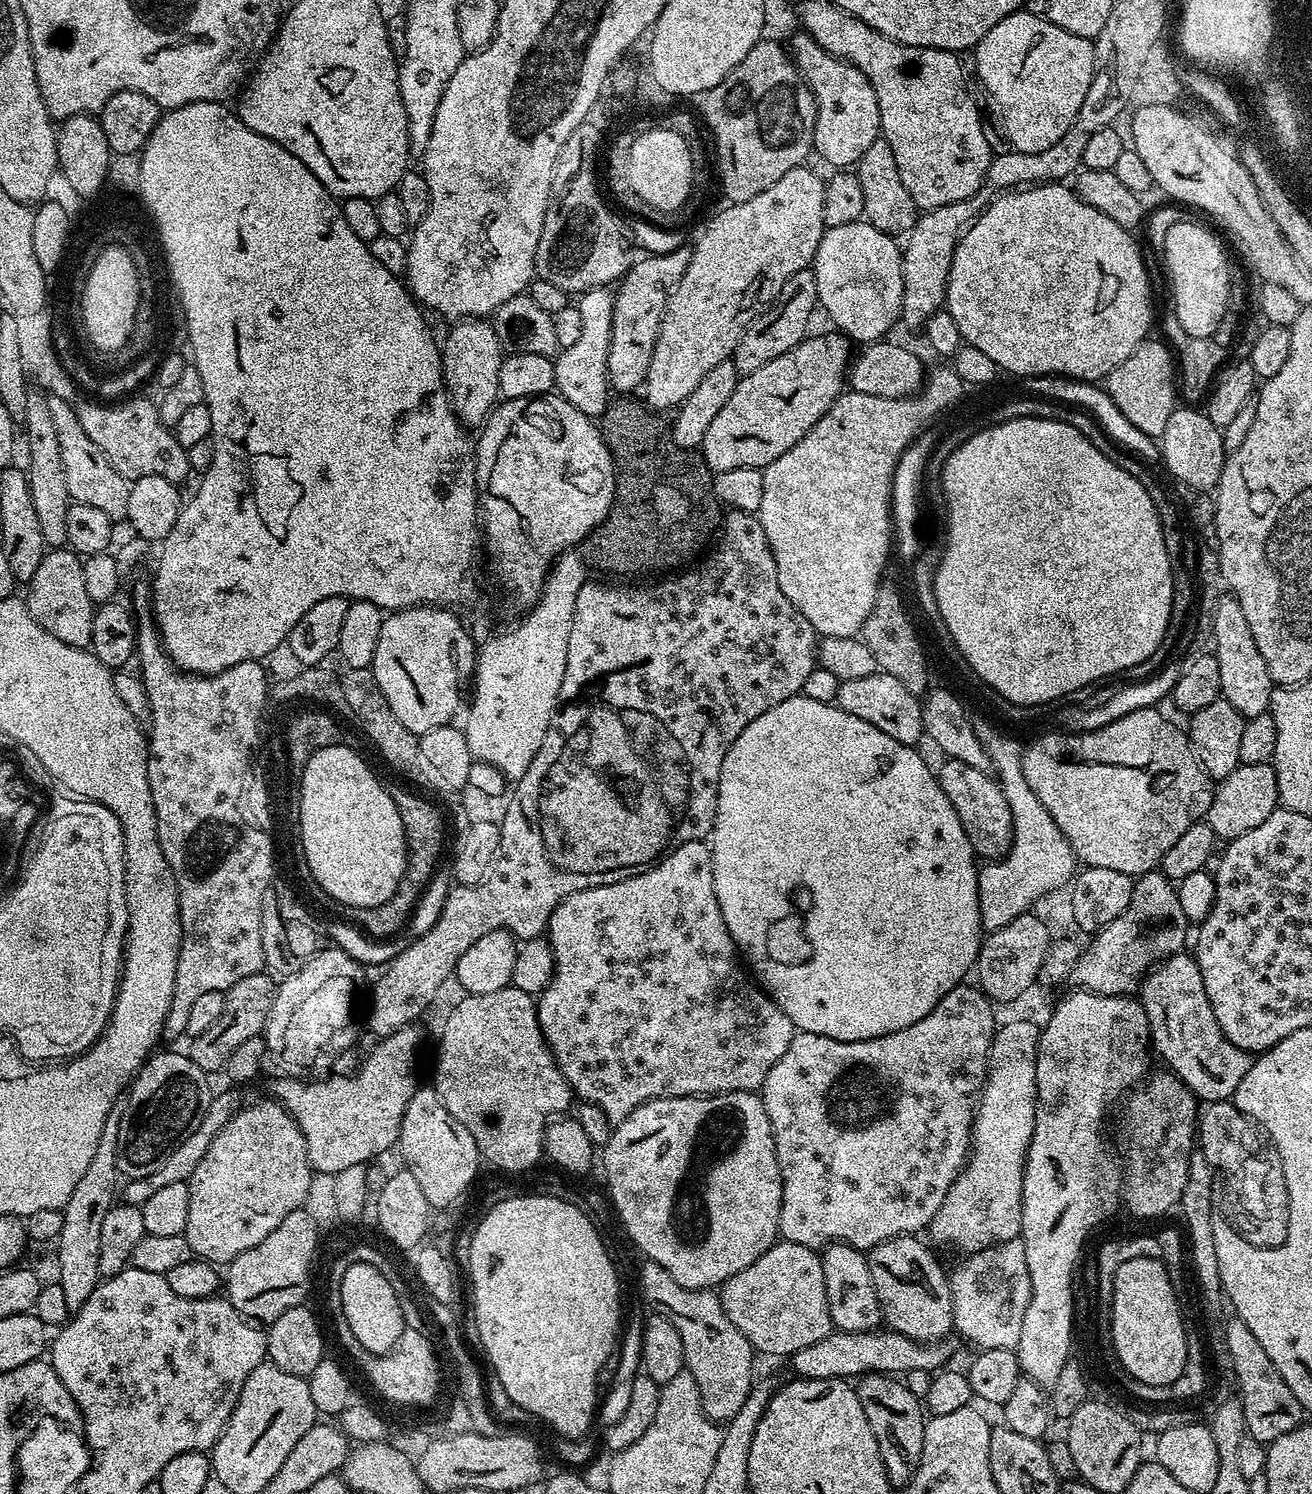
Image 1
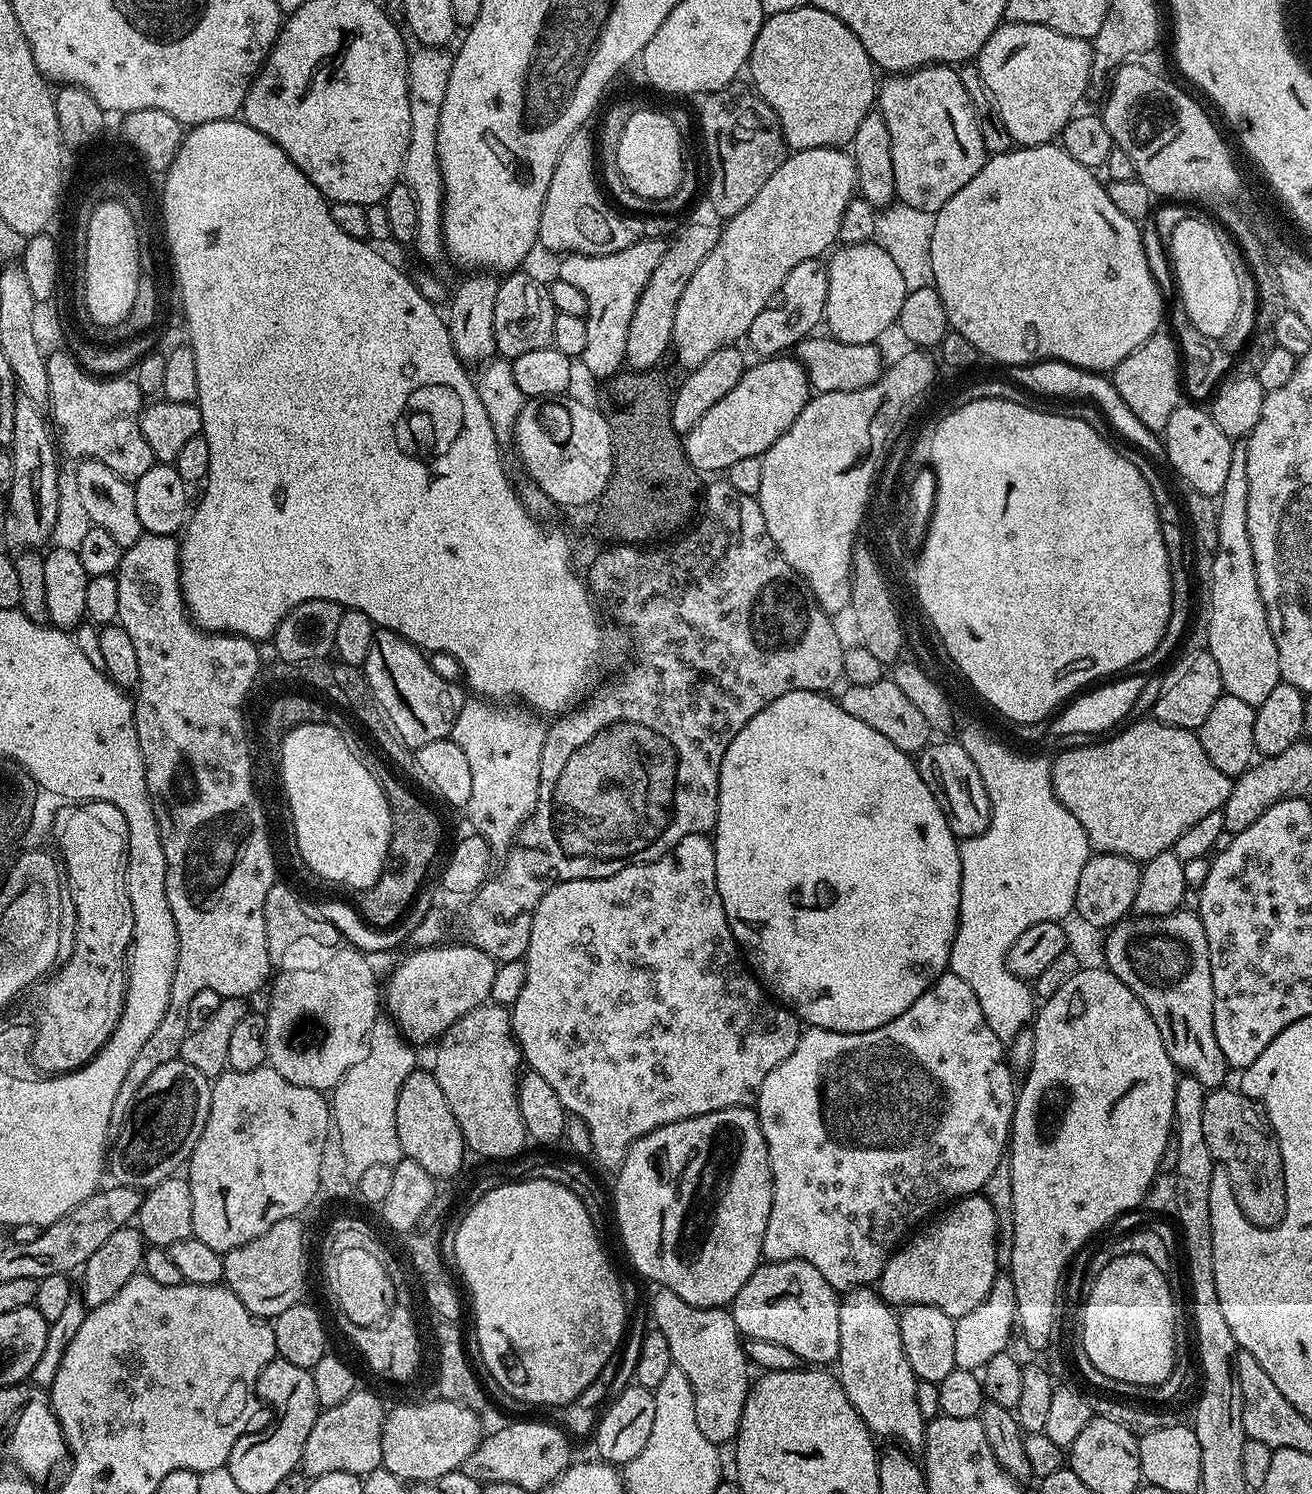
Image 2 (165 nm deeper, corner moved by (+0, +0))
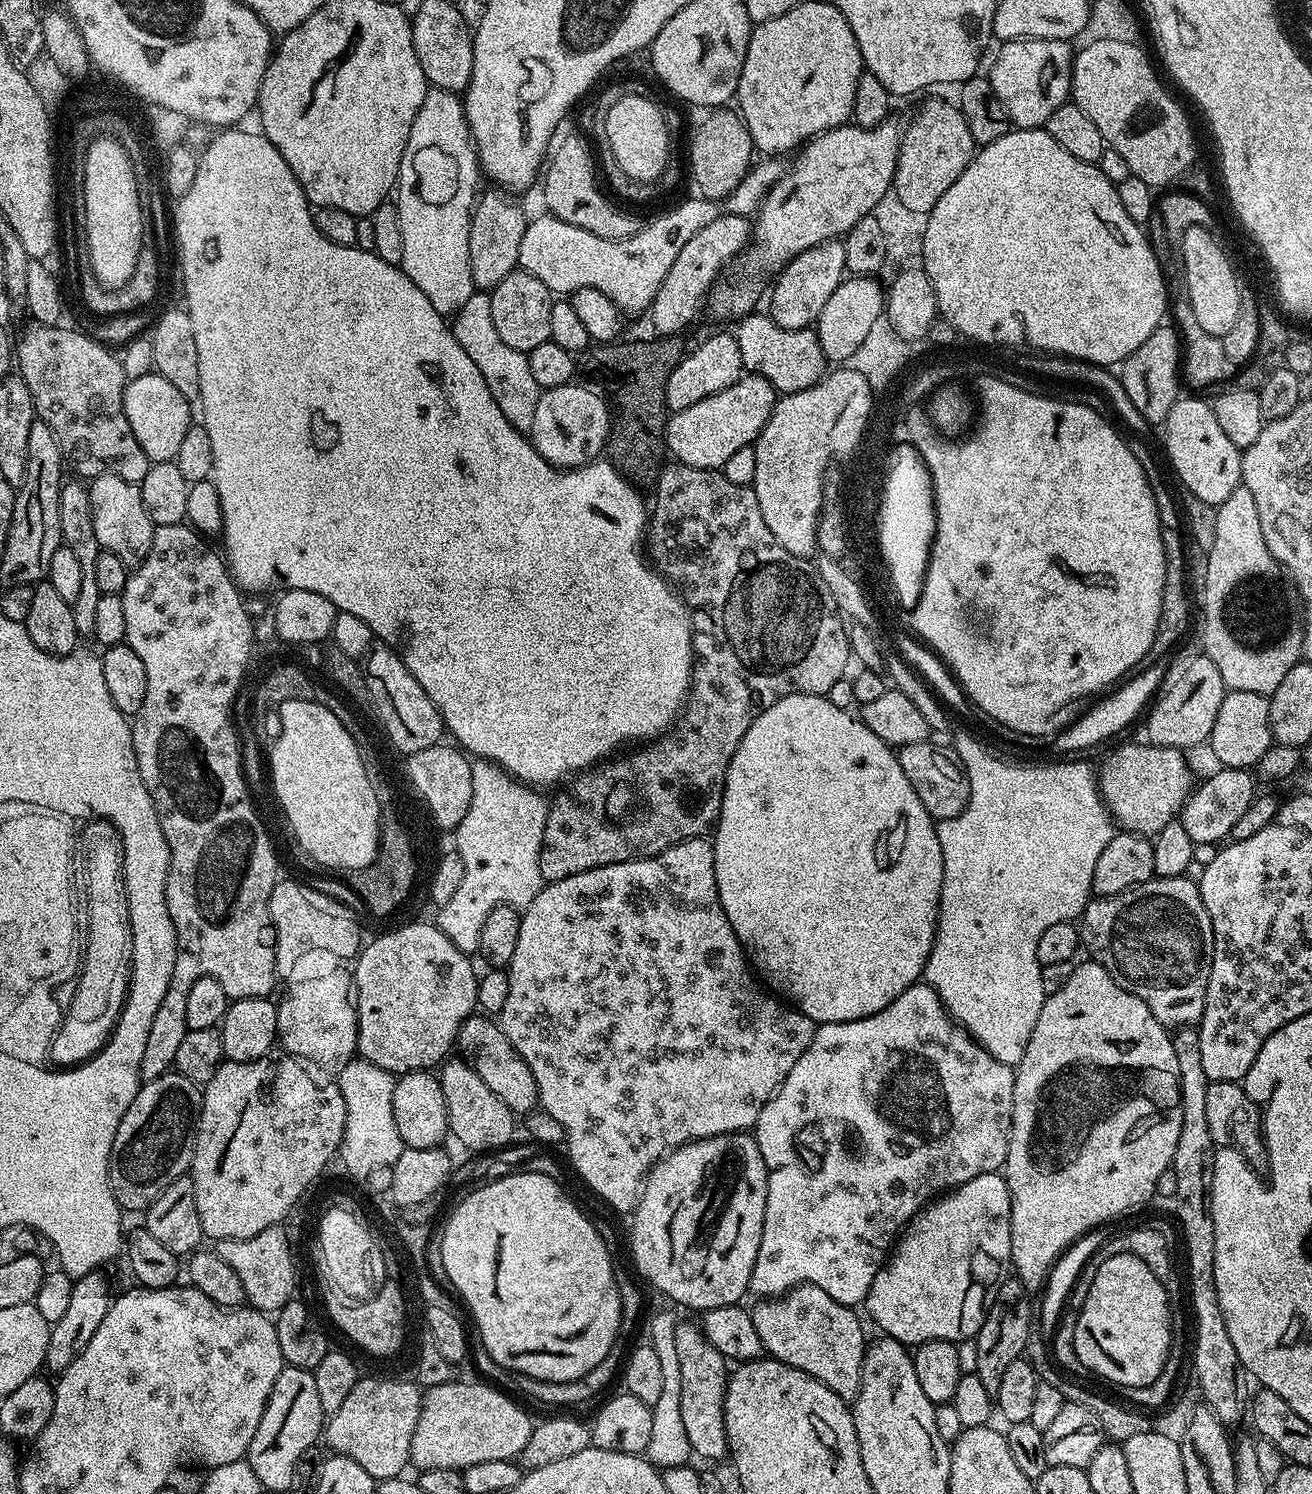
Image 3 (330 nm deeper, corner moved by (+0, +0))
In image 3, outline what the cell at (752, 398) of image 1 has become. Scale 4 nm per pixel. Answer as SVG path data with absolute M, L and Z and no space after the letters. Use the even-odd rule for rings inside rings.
M745 374L734 386L710 398L702 398L702 402L694 402L694 406L686 406L686 410L671 413L664 426L667 451L671 455L673 452L676 455L673 457L682 464L695 468L723 469L726 458L742 450L742 446L755 445L777 399L776 389L766 382L766 378Z

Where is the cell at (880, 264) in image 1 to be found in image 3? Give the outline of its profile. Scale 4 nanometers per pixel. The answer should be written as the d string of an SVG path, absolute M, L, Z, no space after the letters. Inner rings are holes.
M849 275L830 294L830 302L822 306L822 314L817 318L814 325L814 331L818 342L822 346L825 357L829 361L840 360L836 362L846 362L862 346L866 334L870 334L870 329L874 322L878 322L886 312L886 292L880 284L871 275L854 276Z

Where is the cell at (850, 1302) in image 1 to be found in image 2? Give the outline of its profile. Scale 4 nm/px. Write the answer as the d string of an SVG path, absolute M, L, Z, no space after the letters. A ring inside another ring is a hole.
M871 1287L848 1289L840 1300L838 1338L839 1382L873 1437L885 1436L908 1450L923 1449L926 1421L922 1418L922 1410L918 1410L917 1379L906 1358L900 1321L893 1307Z

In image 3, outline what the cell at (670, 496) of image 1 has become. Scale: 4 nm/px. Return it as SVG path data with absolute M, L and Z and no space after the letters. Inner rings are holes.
M679 335L655 339L632 340L629 344L608 342L597 347L600 349L596 352L610 401L606 452L616 469L633 482L651 481L662 467L663 456L666 456L664 426L670 415L664 391L674 366L686 352Z

